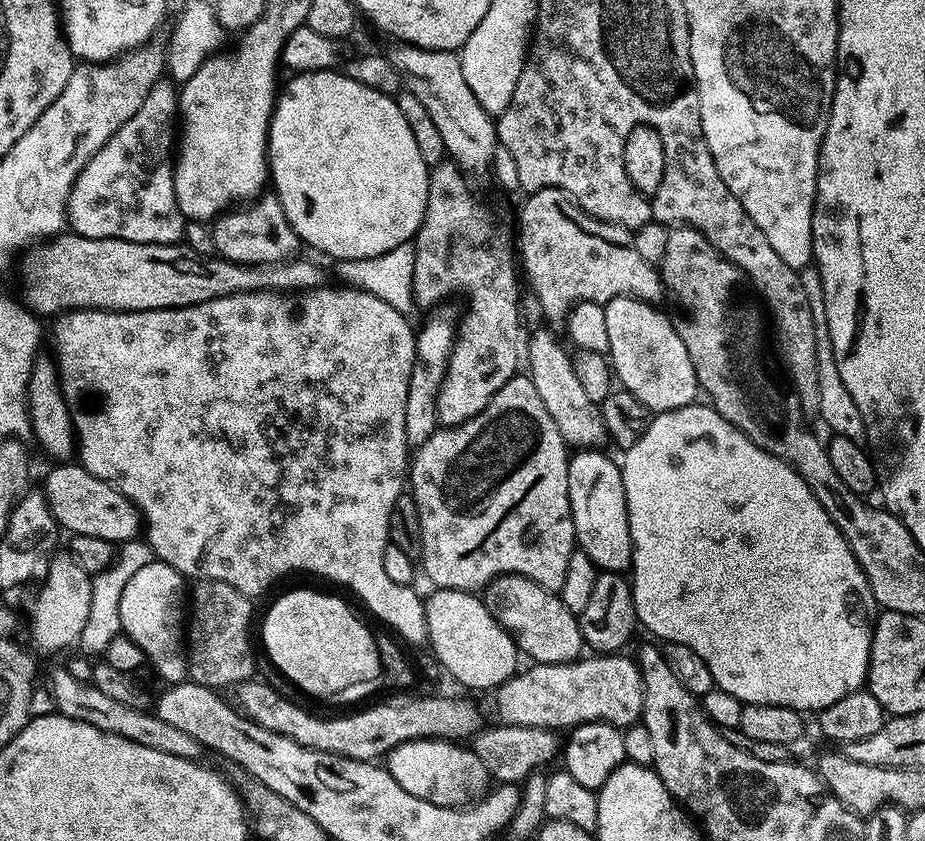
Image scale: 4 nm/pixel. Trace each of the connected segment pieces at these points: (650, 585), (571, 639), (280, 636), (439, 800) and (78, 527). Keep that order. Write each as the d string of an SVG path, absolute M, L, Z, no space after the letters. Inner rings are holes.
M693 402L685 408L676 408L673 412L662 412L653 415L650 426L646 430L646 434L642 434L642 438L638 438L638 442L634 442L634 446L627 449L623 453L622 471L624 473L624 489L626 490L626 506L628 507L628 521L630 522L630 538L632 539L632 567L630 569L630 583L632 585L632 597L634 598L634 610L636 611L637 621L641 625L644 624L656 636L661 636L664 642L681 643L690 650L698 654L706 667L713 675L715 687L726 690L726 694L734 694L734 698L738 698L744 704L773 704L774 706L786 706L787 708L795 708L797 710L805 710L804 708L813 708L819 710L830 706L834 702L838 702L838 698L842 698L848 692L859 692L865 687L868 678L868 663L870 662L870 646L872 645L872 626L878 615L878 605L874 594L870 590L870 586L866 582L866 574L862 570L862 566L858 566L858 562L854 558L854 554L850 550L850 546L846 542L846 538L838 530L838 526L834 526L832 519L826 514L826 510L822 510L822 506L818 502L818 498L814 498L814 494L800 479L793 468L788 467L786 462L779 460L777 456L770 456L763 448L752 441L749 436L744 436L735 426L726 418L722 418L716 412L716 409L707 403ZM695 452L709 452L716 460L696 460L688 468L688 459Z
M500 576L497 580L492 580L487 588L483 589L482 599L484 605L496 617L496 621L507 630L517 649L523 655L525 652L529 656L529 661L538 664L568 664L571 660L581 659L583 652L580 651L585 651L586 645L580 633L579 619L573 612L566 610L566 606L562 606L557 593L538 586L525 576Z
M296 588L280 596L268 608L264 616L264 648L272 664L288 680L293 680L304 692L312 696L336 696L355 684L364 684L381 675L380 652L377 637L352 613L344 600L328 592L311 592L308 588Z
M443 737L400 743L385 757L384 766L408 794L447 808L476 803L487 796L492 784L488 767L471 747Z
M60 462L48 472L42 491L56 523L65 533L90 535L119 545L126 540L135 540L142 532L142 517L133 500L128 500L108 480L90 474L79 462Z

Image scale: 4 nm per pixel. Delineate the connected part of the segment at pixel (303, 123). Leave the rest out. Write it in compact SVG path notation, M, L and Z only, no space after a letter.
M296 74L291 77L292 81L288 85L283 85L282 91L276 97L276 107L272 110L272 121L268 127L268 171L270 173L270 184L274 189L274 195L282 202L282 210L286 210L286 218L290 218L290 226L300 235L301 241L312 248L317 248L320 252L325 252L328 256L333 256L333 261L357 260L358 258L374 258L378 254L386 254L394 250L394 246L402 246L409 243L415 237L416 231L420 228L420 223L424 220L426 206L428 205L428 173L430 165L422 162L422 153L418 151L418 145L414 142L414 134L408 132L406 118L400 116L400 109L395 107L391 99L385 98L380 92L369 92L366 86L355 84L354 78L346 78L342 74Z

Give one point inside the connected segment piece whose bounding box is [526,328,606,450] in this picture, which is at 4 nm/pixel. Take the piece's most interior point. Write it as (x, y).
(578, 420)

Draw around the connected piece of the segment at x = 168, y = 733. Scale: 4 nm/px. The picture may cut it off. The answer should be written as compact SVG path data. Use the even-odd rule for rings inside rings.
M60 666L53 670L50 691L56 703L56 711L61 716L69 716L78 722L86 722L90 726L98 726L98 730L106 730L110 734L129 738L138 745L149 747L150 750L173 754L175 757L187 760L197 760L203 757L204 749L201 743L196 738L191 738L190 734L162 722L162 718L158 718L155 711L126 706L126 702L117 702L115 698L109 698L106 694L102 694L102 690L95 688L91 682L74 678L73 674L68 672L67 667Z

